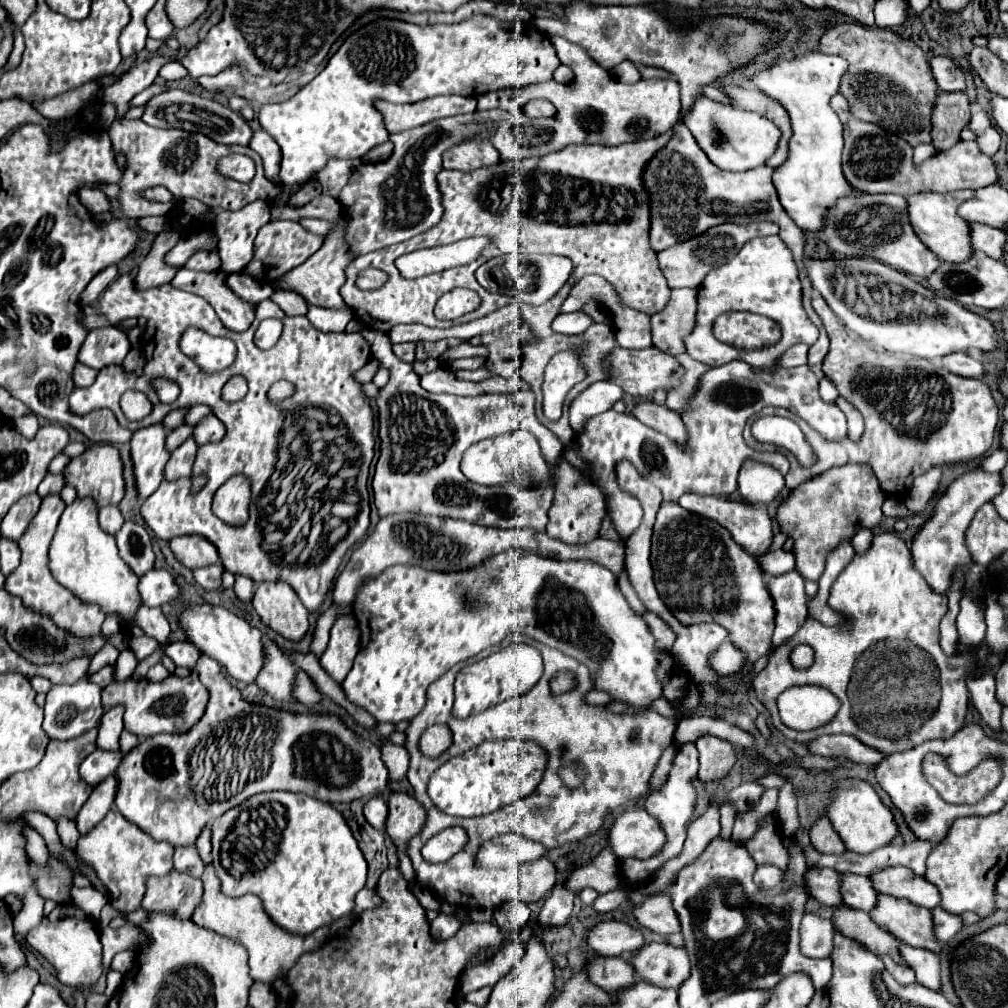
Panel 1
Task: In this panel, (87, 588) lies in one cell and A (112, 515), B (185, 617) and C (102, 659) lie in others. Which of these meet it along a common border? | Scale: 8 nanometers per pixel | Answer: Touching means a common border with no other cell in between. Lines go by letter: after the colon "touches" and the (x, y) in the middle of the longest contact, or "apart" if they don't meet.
A: touches (101, 526)
B: apart
C: apart

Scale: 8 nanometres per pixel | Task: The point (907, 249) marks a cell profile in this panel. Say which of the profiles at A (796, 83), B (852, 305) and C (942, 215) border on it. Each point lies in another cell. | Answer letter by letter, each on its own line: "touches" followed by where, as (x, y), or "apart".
A: touches (835, 206)
B: touches (879, 261)
C: touches (917, 234)

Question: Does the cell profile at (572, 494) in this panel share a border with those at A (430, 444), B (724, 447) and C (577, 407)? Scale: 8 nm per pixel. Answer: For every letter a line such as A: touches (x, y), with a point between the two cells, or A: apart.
A: touches (551, 501)
B: touches (603, 494)
C: apart

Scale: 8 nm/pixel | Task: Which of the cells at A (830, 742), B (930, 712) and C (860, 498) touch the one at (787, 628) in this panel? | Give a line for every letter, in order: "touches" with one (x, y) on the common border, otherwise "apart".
A: apart
B: touches (793, 634)
C: touches (800, 574)

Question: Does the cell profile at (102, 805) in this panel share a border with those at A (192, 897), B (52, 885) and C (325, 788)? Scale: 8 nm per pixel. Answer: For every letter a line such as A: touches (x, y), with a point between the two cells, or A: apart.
A: apart
B: apart
C: touches (116, 790)

